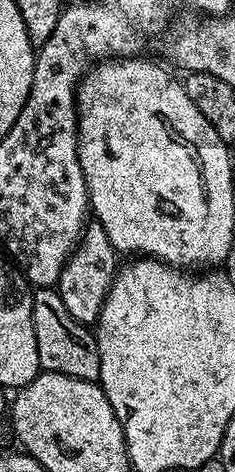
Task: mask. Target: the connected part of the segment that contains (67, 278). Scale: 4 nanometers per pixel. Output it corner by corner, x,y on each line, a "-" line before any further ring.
98,221
90,222
84,228
84,233
75,253
70,256
61,271
61,277
56,283
56,290
65,301
65,309
78,323
94,325
99,322
101,307
105,305
105,297
112,287
115,273
119,268
118,252
109,241
108,234

